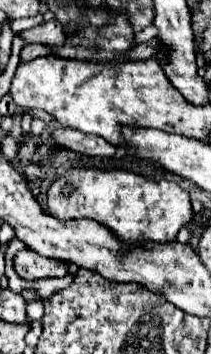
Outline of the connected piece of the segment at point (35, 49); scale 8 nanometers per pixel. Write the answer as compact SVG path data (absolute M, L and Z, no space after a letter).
M27 44L27 46L23 46L19 58L27 62L27 60L33 60L33 58L37 58L37 56L45 56L45 54L51 54L51 50L45 48L43 44Z

